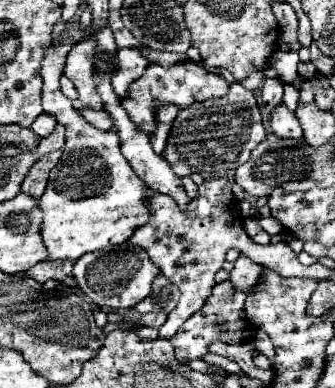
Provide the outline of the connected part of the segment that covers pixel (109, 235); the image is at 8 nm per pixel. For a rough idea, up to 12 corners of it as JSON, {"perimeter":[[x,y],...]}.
{"perimeter":[[83,33],[41,63],[43,111],[67,129],[39,199],[47,261],[121,245],[149,187],[117,133],[59,89]]}

